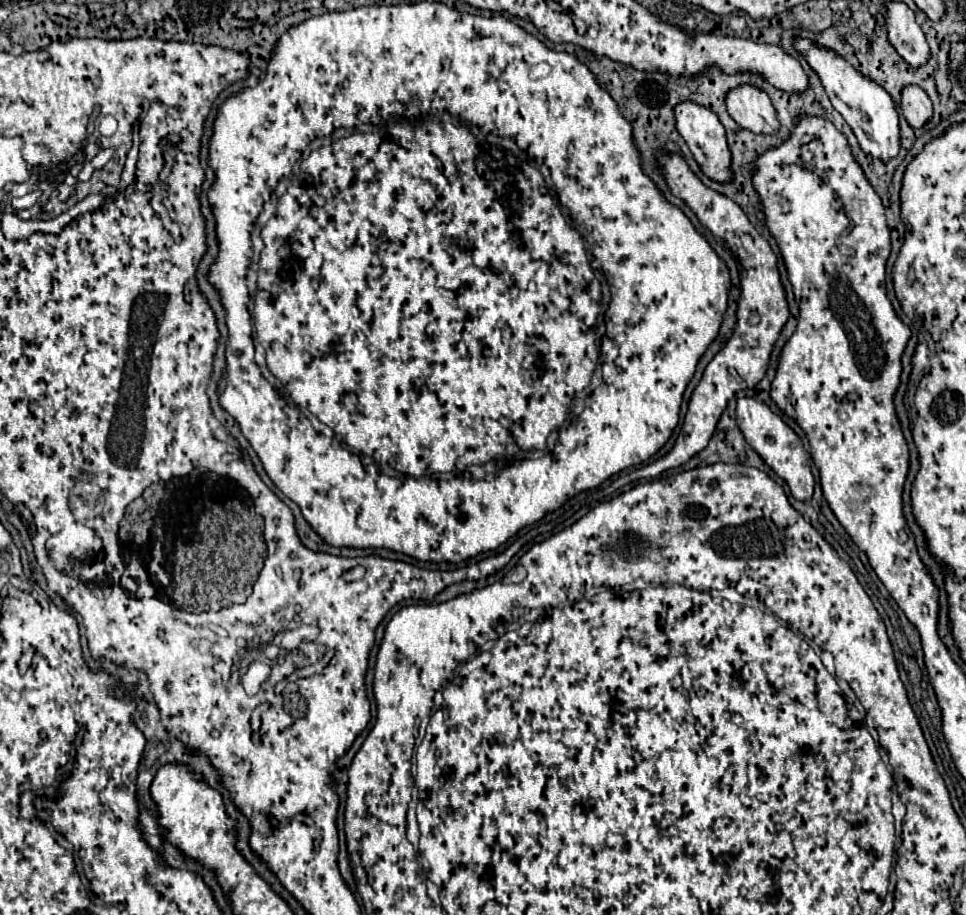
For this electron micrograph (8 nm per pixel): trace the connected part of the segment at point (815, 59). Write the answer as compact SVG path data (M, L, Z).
M794 37L792 41L794 49L806 57L812 71L820 77L834 109L846 119L846 123L856 133L860 147L870 153L872 157L880 157L882 161L888 161L890 157L898 155L900 149L900 127L898 127L898 113L894 107L892 97L884 91L882 85L874 83L872 79L864 77L860 71L856 71L844 57L840 57L834 49L820 47L812 43L806 37Z

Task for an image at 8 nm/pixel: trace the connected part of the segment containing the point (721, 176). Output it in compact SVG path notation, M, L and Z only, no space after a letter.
M682 101L674 107L674 115L676 115L676 129L678 133L684 137L684 141L688 143L694 159L698 161L698 165L702 167L702 171L710 177L716 179L720 183L732 179L730 173L730 155L728 155L728 145L726 145L726 133L722 123L718 121L718 117L708 109L702 107L694 101Z

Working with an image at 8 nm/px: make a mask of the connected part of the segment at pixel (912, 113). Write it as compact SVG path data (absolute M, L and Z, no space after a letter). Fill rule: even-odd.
M906 85L902 89L900 109L912 127L922 127L932 117L932 101L918 85Z

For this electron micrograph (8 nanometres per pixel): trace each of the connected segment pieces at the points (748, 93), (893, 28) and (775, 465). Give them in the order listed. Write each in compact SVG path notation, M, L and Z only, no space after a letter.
M738 85L726 93L730 117L744 129L756 133L774 133L778 129L776 111L768 95L756 85Z
M890 1L886 7L886 31L894 49L912 65L920 67L928 61L930 49L916 21L916 13L902 1Z
M752 397L738 399L736 423L738 423L744 439L748 441L748 445L764 459L764 463L778 477L782 477L788 483L790 495L798 501L808 501L812 497L812 489L814 489L814 475L810 471L808 453L804 451L804 445L802 445L800 437L776 413L772 413L766 403L756 401Z

